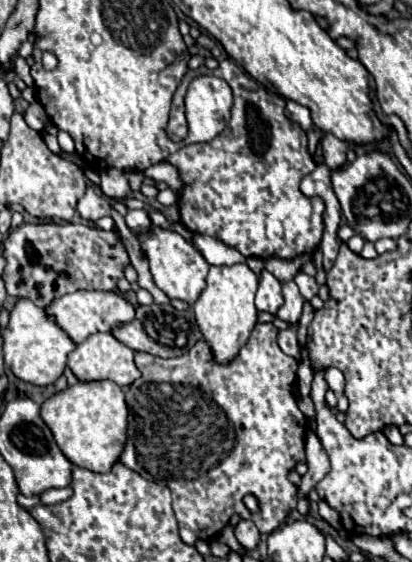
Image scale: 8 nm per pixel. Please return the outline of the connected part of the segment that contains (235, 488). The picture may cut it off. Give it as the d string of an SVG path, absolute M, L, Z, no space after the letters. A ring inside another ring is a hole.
M257 323L251 337L245 343L245 347L241 347L241 351L229 363L217 363L213 359L213 349L203 339L197 341L195 347L189 349L185 355L173 357L173 359L161 359L161 357L155 357L149 353L135 353L135 365L141 371L141 379L133 381L127 395L125 395L127 407L129 407L129 427L127 427L127 443L125 443L125 449L119 457L119 461L123 465L127 465L129 469L133 469L135 473L139 473L141 477L151 479L151 481L161 483L161 485L171 489L173 511L175 511L175 517L179 521L179 533L187 545L195 545L197 541L209 543L209 541L217 539L217 535L229 523L233 513L239 513L243 519L251 519L261 533L271 533L277 529L277 525L281 525L287 519L289 511L297 507L297 487L287 479L287 471L305 459L305 431L297 423L297 415L301 415L297 409L297 397L295 397L297 361L279 349L275 337L277 337L277 327L273 323ZM245 495L253 495L259 501L257 513L251 513L245 507L245 503L243 503Z

